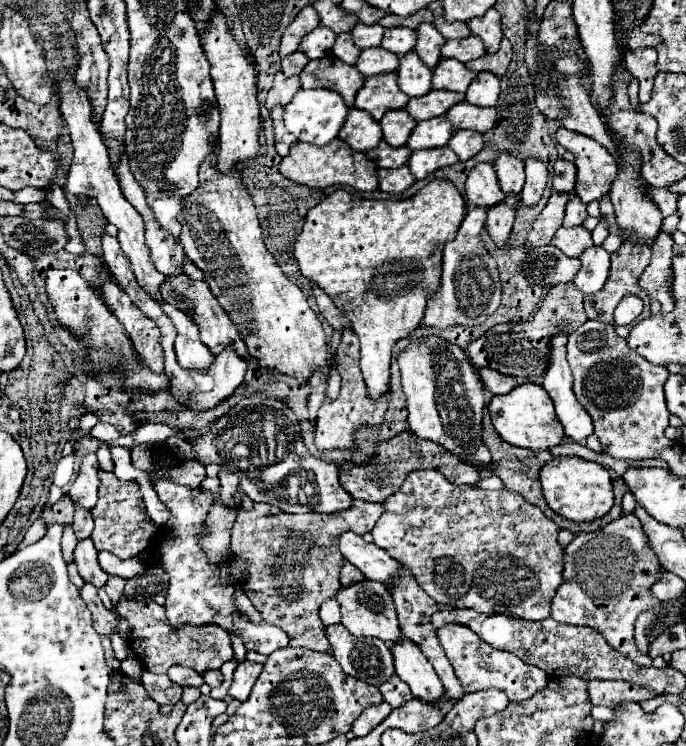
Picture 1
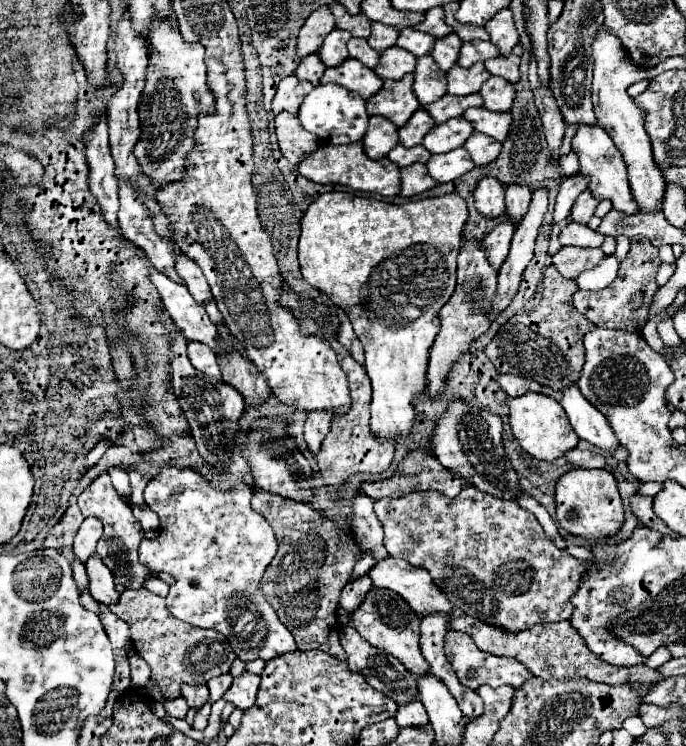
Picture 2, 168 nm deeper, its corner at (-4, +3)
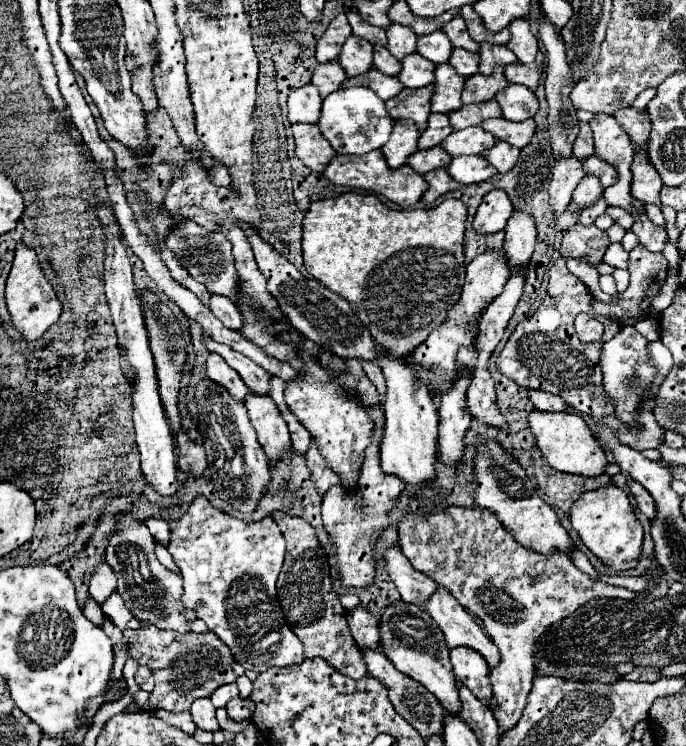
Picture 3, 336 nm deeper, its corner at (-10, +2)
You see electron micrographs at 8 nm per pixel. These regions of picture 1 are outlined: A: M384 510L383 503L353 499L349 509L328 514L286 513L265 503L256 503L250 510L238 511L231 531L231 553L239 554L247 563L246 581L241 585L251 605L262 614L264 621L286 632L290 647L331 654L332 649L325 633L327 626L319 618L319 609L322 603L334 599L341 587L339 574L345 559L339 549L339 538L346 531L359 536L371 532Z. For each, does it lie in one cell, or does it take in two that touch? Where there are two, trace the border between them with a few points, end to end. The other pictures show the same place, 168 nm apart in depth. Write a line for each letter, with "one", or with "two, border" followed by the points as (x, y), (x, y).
A: one

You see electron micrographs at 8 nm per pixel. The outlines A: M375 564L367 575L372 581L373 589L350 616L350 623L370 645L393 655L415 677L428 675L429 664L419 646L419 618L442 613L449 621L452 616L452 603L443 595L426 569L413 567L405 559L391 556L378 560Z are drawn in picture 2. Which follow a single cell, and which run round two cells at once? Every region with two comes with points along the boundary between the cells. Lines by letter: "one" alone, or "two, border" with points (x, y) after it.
A: two, border (373, 587), (388, 588), (397, 592), (420, 616)

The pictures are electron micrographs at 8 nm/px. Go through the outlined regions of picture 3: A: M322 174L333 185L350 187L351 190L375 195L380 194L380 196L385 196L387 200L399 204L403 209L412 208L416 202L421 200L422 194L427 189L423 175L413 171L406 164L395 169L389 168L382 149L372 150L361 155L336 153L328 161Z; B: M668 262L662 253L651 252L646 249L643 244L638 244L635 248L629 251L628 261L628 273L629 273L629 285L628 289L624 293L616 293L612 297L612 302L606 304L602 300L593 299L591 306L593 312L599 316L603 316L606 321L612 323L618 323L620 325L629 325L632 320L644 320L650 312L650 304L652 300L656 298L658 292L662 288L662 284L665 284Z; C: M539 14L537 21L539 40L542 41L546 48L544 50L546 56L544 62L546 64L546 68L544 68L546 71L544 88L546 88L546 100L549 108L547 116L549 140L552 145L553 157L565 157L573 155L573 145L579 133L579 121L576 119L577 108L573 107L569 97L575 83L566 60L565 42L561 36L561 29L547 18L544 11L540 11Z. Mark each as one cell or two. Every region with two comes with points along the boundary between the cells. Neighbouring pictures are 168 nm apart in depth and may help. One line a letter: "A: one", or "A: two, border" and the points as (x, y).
A: one
B: one
C: one

